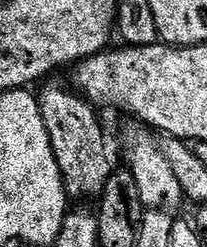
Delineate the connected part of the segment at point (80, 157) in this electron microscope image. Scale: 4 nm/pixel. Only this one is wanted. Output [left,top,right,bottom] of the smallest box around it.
[37,86,112,199]

